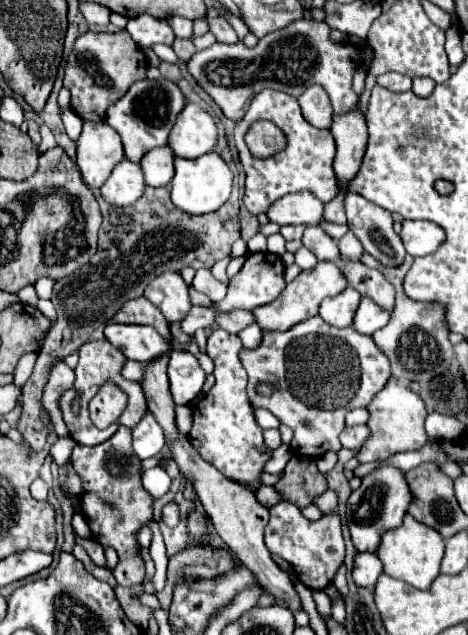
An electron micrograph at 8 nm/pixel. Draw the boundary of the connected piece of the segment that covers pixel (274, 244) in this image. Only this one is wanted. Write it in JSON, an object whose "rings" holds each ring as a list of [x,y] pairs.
{"rings":[[[274,233],[274,235],[268,237],[268,251],[274,253],[274,255],[280,255],[280,257],[282,257],[284,251],[286,251],[286,249],[284,249],[284,243],[286,243],[284,237],[282,237],[280,233]]]}

